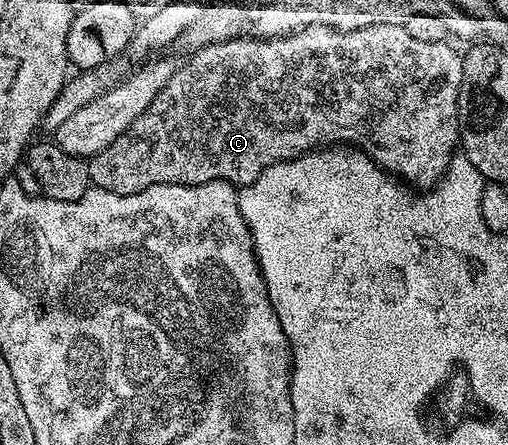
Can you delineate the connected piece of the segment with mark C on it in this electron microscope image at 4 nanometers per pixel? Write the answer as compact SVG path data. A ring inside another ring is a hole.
M377 25L376 27L360 27L360 31L341 33L339 29L320 27L304 27L286 37L237 37L234 41L225 41L216 45L201 46L193 54L187 65L179 64L174 70L172 79L152 99L148 111L112 143L112 147L104 147L104 151L89 158L90 183L95 189L112 191L116 195L132 195L144 191L153 185L199 185L213 181L227 181L229 185L241 187L250 185L268 167L281 161L291 161L312 153L323 147L353 147L367 153L387 173L401 179L407 186L418 191L433 189L442 180L450 160L456 155L460 145L458 135L458 92L462 82L463 54L457 53L446 41L423 43L412 39L401 25Z

